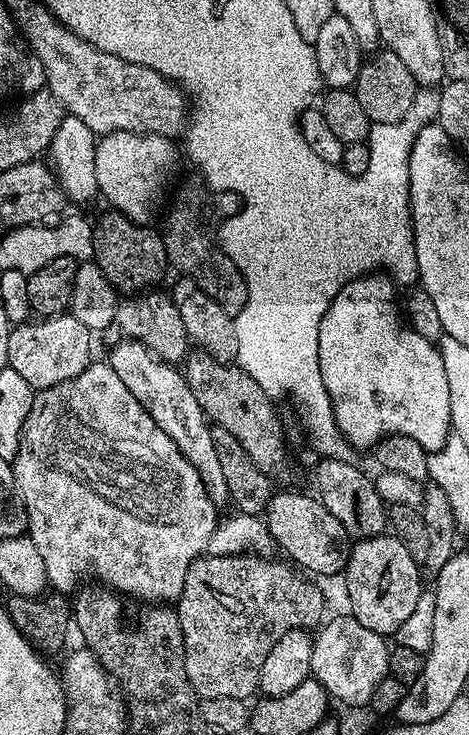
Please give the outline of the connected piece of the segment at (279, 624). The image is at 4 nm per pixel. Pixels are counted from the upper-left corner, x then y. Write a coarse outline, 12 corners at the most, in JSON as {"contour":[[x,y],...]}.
{"contour":[[205,554],[175,605],[200,698],[255,697],[320,593],[291,563]]}

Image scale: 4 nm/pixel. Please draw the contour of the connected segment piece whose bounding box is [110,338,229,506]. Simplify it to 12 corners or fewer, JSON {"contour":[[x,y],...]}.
{"contour":[[124,338],[110,363],[217,506],[213,425],[183,371]]}

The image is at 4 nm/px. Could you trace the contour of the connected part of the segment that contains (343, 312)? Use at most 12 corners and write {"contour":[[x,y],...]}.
{"contour":[[352,280],[318,330],[353,449],[453,435],[440,348],[397,285]]}

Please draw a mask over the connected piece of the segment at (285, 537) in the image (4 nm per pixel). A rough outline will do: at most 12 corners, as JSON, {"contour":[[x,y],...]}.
{"contour":[[277,491],[273,545],[320,576],[343,573],[349,529],[315,495]]}

